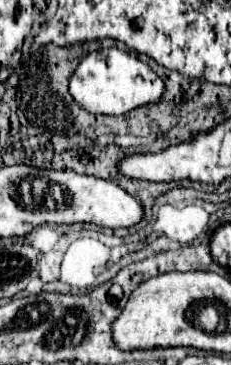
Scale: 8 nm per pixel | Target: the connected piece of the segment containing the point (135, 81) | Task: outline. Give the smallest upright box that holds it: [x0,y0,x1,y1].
[69,47,165,115]

